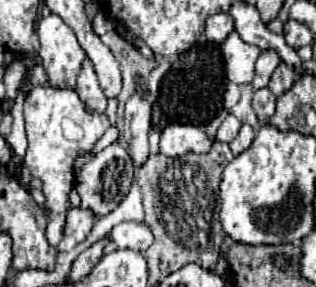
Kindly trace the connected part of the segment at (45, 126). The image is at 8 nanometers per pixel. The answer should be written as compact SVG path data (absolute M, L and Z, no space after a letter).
M35 85L27 91L25 103L25 131L27 131L27 153L25 165L31 175L43 181L43 193L47 197L47 239L57 247L63 237L65 215L69 211L69 191L73 189L73 159L79 153L89 151L97 139L109 129L109 119L103 113L89 113L73 89L53 89L47 85Z

